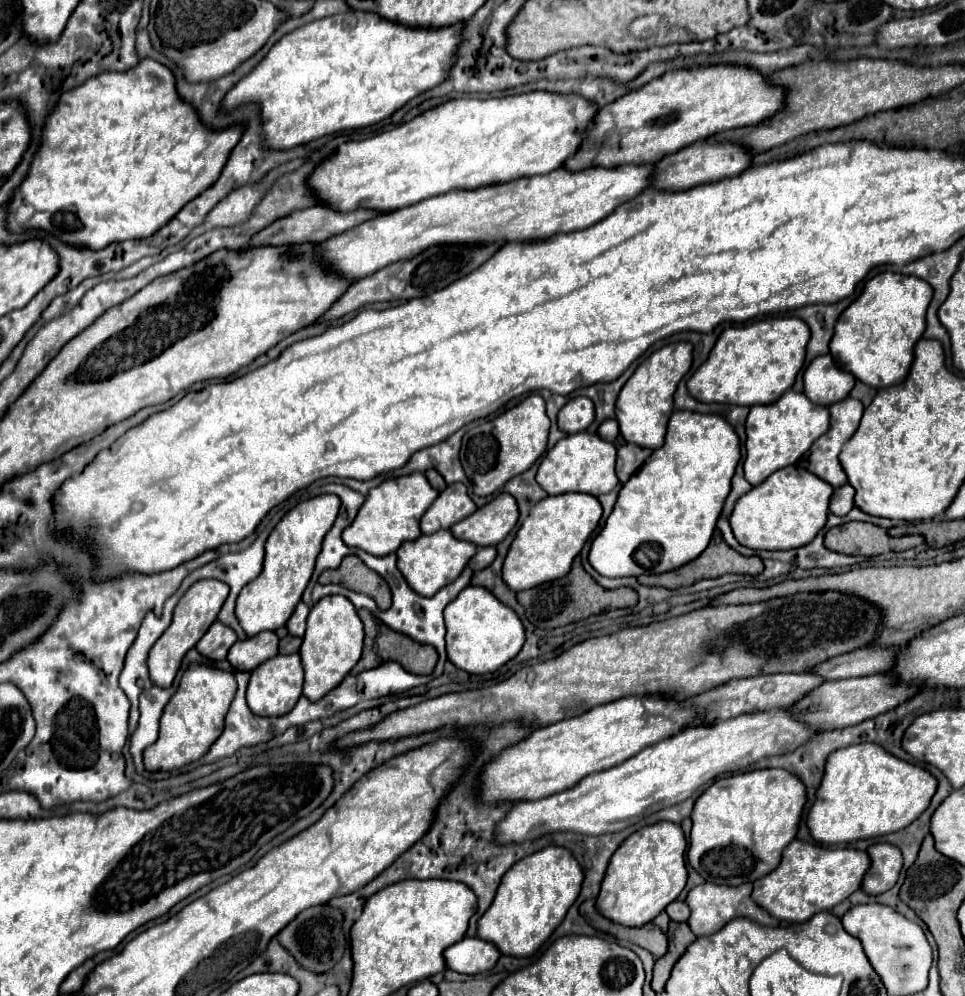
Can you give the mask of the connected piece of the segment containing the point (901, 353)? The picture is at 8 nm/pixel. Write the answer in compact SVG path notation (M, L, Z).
M881 272L871 278L861 296L839 316L835 324L835 336L829 344L833 360L851 372L857 380L873 388L887 388L901 380L905 380L909 366L913 362L913 346L921 338L925 330L925 310L933 298L933 288L925 284L925 280L915 280L915 276L895 274L895 272Z

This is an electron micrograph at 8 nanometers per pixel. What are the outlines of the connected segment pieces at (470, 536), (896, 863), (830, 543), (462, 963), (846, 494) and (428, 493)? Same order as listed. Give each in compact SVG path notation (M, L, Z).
M501 492L449 530L455 538L473 542L475 546L495 546L513 530L517 518L517 502L507 492Z
M871 844L867 854L871 858L871 866L861 882L861 890L869 896L877 896L895 886L903 866L903 856L893 844Z
M847 522L843 526L831 528L825 536L825 548L849 554L849 556L875 556L885 552L899 552L909 550L925 540L917 540L917 536L903 536L903 538L891 538L885 528L879 528L875 524L867 522Z
M463 938L445 950L447 968L461 974L479 974L491 970L499 960L499 950L481 938Z
M849 484L835 488L831 496L829 512L833 512L835 516L845 516L853 508L853 496L855 496L855 490Z
M421 472L389 478L369 490L353 524L343 530L343 542L347 546L361 548L373 556L387 556L395 552L403 542L417 540L417 536L421 536L419 520L437 496L439 492L427 482L425 474Z

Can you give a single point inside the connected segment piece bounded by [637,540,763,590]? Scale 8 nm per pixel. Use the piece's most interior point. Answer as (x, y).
(718, 559)

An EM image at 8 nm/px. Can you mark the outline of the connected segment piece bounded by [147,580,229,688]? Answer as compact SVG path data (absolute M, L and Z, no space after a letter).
M199 580L183 594L183 598L177 602L177 606L173 610L171 626L163 632L163 636L149 650L147 668L149 668L149 678L155 686L169 688L173 684L183 656L201 640L201 636L207 632L207 628L217 620L217 614L223 606L227 594L229 594L229 586L219 580Z

